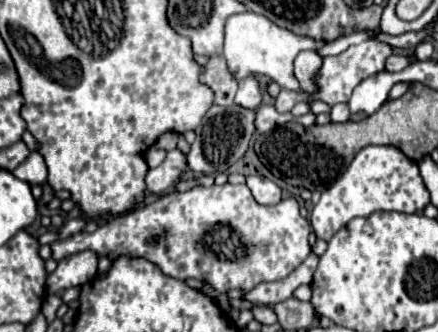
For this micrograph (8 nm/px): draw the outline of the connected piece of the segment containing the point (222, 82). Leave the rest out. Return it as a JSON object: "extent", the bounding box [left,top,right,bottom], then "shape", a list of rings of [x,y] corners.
{"extent":[201,56,237,106],"shape":[[[211,56],[205,64],[205,72],[201,74],[201,82],[205,82],[215,92],[215,102],[219,106],[231,106],[237,94],[237,80],[225,66],[223,56]]]}

